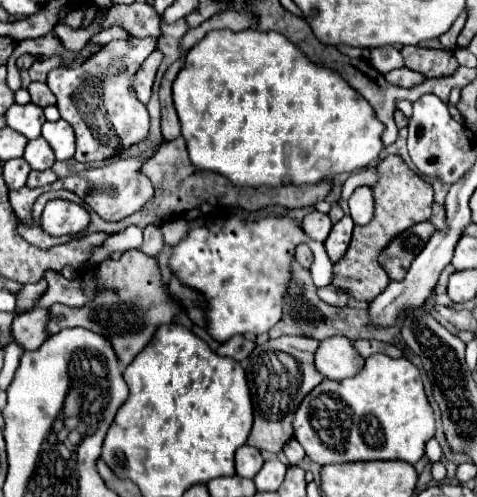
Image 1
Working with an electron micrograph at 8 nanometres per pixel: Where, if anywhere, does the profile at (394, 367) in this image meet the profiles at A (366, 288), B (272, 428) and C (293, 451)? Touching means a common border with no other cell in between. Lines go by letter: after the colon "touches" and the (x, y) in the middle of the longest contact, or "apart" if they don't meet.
A: apart
B: touches (299, 405)
C: touches (300, 445)

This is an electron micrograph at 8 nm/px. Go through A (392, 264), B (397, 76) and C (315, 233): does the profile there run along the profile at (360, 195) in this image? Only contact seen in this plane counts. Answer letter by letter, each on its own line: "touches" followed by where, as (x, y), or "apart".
A: apart
B: apart
C: apart

